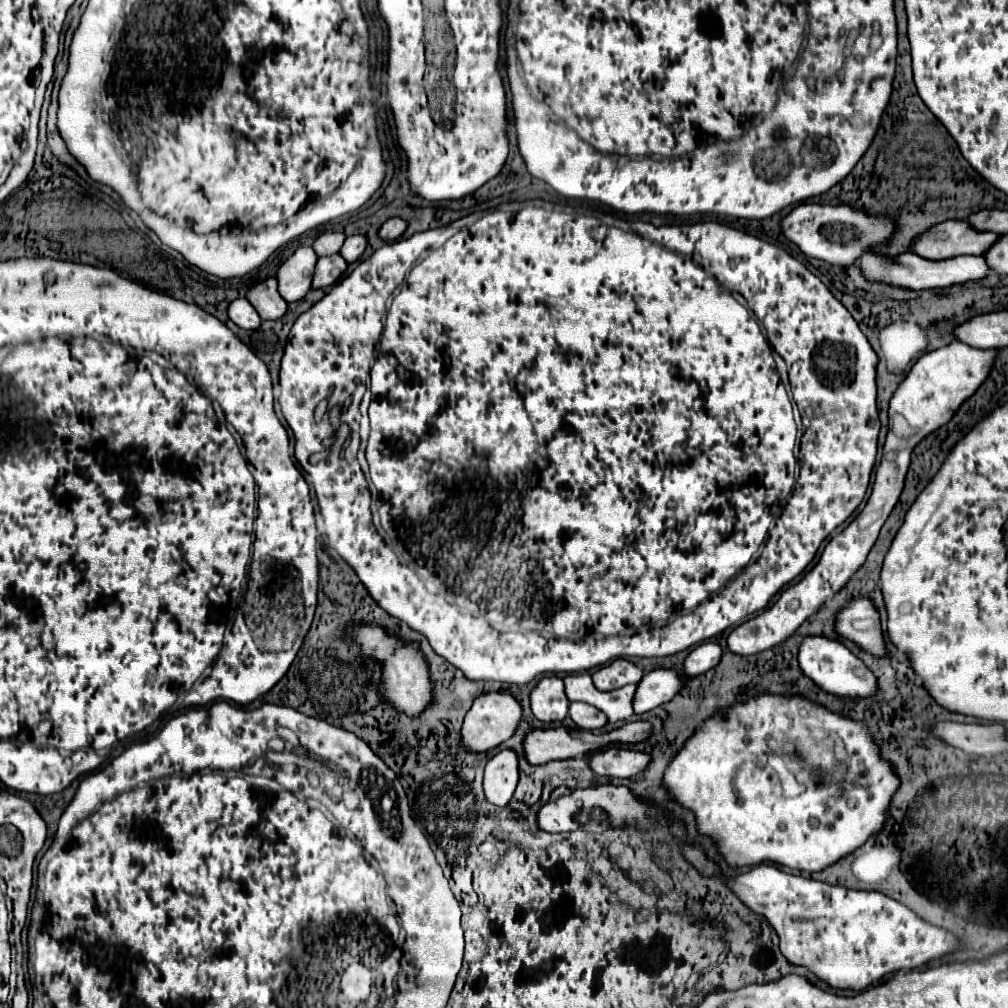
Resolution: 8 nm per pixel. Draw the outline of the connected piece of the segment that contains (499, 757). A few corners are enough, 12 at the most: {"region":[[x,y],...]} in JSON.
{"region":[[505,748],[485,766],[485,798],[507,806],[519,782],[517,754]]}

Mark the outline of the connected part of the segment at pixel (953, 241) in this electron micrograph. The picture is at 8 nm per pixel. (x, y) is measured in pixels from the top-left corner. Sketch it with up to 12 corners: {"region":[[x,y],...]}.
{"region":[[947,220],[913,242],[929,260],[985,254],[1001,236]]}

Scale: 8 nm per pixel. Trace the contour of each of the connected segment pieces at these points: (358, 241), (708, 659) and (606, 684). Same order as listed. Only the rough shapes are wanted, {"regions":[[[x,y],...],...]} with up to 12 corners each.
{"regions":[[[347,236],[341,256],[355,262],[367,248],[367,236]],[[717,642],[699,644],[685,658],[685,674],[697,676],[721,660]],[[613,660],[593,672],[603,692],[639,684],[643,670],[629,660]]]}

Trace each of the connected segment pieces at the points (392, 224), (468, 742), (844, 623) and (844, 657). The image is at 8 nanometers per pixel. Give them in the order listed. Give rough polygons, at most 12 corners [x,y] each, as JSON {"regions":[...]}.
{"regions":[[[389,218],[381,226],[383,240],[397,240],[405,232],[403,218]],[[481,694],[465,716],[463,744],[487,752],[515,734],[521,704]],[[869,598],[851,600],[837,614],[837,632],[881,656],[879,614]],[[809,636],[799,664],[823,692],[877,694],[873,672],[839,640]]]}

